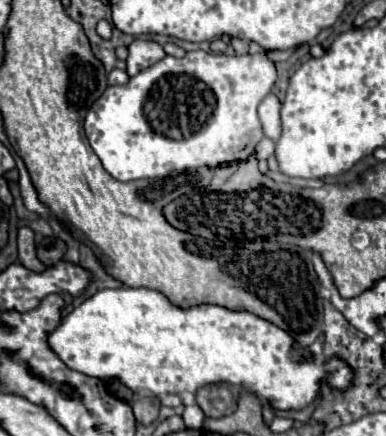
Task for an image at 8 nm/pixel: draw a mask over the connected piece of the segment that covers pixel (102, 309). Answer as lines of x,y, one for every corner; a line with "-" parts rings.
101,289
67,313
57,329
49,333
47,341
69,369
97,379
121,379
133,391
149,389
155,395
181,391
195,393
199,387
209,383
233,383
253,391
261,399
263,407
273,409
303,409
317,397
321,381
329,381
331,387
345,391
353,375
351,367
337,357
323,365
315,365
315,361
299,363
295,357
307,351
293,349
293,339
283,329
251,315
249,311
229,311
219,305
179,309
171,305
165,295
151,289

